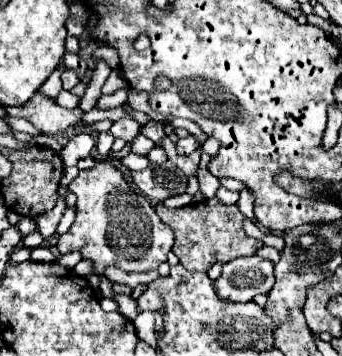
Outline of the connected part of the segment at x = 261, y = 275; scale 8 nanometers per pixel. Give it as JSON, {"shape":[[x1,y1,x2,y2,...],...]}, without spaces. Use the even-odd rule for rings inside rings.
{"shape":[[258,254,236,258,224,264,222,276,214,282,220,298,250,302,256,294,266,294,274,286,274,264]]}

